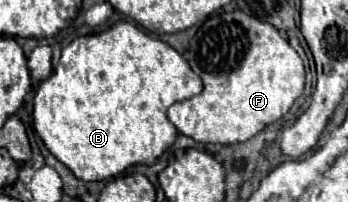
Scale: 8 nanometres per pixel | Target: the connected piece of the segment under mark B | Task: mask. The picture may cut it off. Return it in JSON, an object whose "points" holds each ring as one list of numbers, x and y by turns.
{"points":[[120,20,120,22,116,22,112,28,108,28,108,30,104,30,104,32,96,32,96,34,88,34,88,36,80,36,80,38,72,40,72,42,62,50,60,64,56,66,56,70,52,72,52,76,46,78,46,80,40,84,40,88,38,88,36,96,34,96,34,102,36,102,36,104,34,104,34,112,32,112,32,116,34,116,34,128,36,128,38,136,42,138,44,146,46,146,64,166,68,166,76,178,80,178,80,180,84,180,84,182,90,182,90,180,106,180,106,178,112,178,112,176,122,174,126,168,130,168,130,166,134,166,134,164,148,164,148,166,154,164,156,158,160,158,162,152,164,152,164,150,176,140,176,136,178,136,176,126,166,118,166,110,168,110,172,104,180,102,180,100,188,100,188,98,200,94,200,90,202,90,200,78,192,72,192,68,188,66,188,62,186,62,172,46,168,46,166,42,162,42,162,40,158,40,158,38,148,36,148,34,146,34,144,30,140,30,136,24]]}

